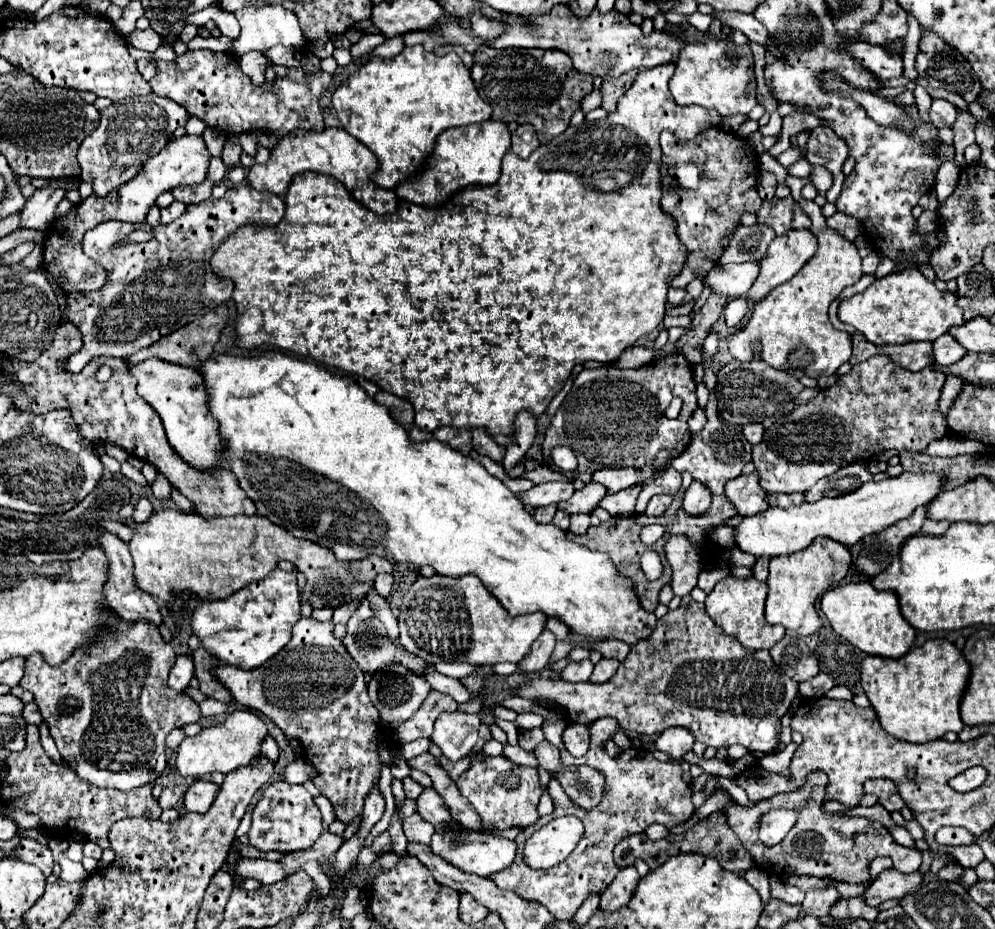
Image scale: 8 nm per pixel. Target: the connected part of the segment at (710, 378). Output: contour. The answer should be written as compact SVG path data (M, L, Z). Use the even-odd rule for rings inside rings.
M704 356L704 384L710 390L710 400L706 406L708 422L704 430L692 434L692 440L688 448L672 460L672 468L678 472L690 472L694 480L700 480L704 486L710 488L712 494L724 494L724 486L728 480L742 474L742 468L746 462L750 462L750 442L744 438L742 428L728 424L726 420L720 420L716 412L716 398L714 398L714 386L716 386L716 374L712 370L712 356Z

